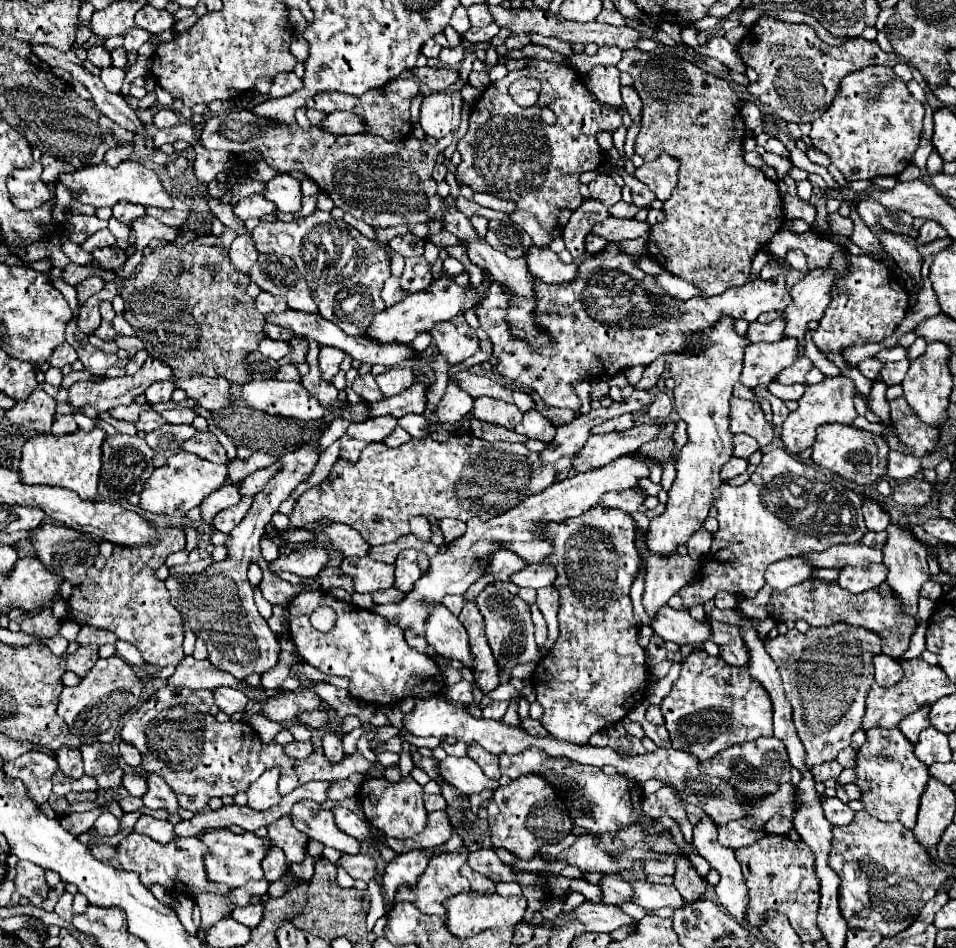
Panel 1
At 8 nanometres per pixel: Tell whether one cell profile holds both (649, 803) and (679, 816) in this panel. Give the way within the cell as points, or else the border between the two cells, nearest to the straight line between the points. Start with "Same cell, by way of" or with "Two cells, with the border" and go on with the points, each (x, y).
Same cell, by way of (666, 803)

